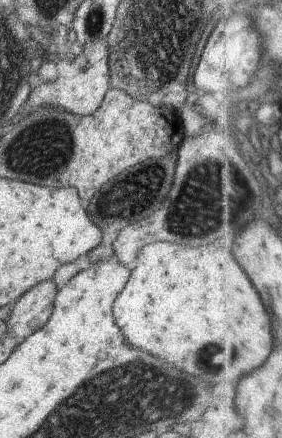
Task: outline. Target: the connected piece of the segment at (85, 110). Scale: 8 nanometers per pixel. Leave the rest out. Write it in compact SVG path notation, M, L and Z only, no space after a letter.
M105 40L91 41L82 46L81 52L85 56L85 68L72 77L57 77L51 86L39 86L30 89L27 102L22 104L23 114L33 112L37 106L59 106L69 114L84 117L93 114L101 104L104 94L110 88L108 69L108 48Z

